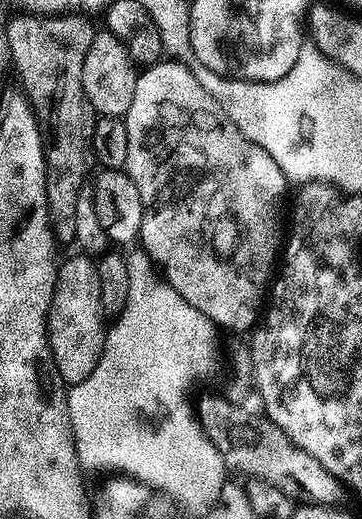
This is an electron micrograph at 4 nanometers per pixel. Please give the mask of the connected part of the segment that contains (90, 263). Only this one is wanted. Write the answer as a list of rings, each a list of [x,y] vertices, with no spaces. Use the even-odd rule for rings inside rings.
[[[74,252],[71,258],[58,262],[56,288],[46,328],[54,363],[67,387],[80,384],[80,380],[88,380],[88,376],[92,376],[92,368],[96,368],[100,360],[108,329],[108,318],[101,306],[98,263],[93,257]]]

